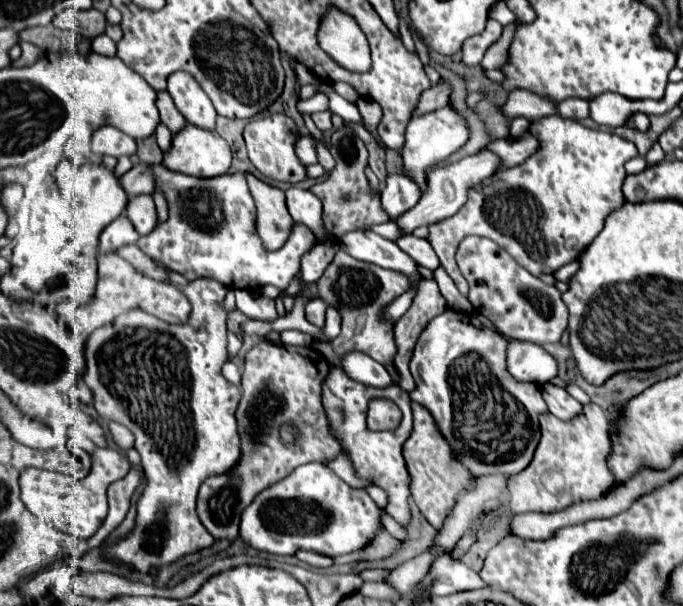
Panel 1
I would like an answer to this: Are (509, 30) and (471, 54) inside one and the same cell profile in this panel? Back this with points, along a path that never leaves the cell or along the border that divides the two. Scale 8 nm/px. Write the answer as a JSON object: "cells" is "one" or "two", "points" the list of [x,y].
{"cells":"two","points":[[480,65],[485,55],[485,52],[489,49],[489,46],[492,46],[501,37],[504,27]]}

